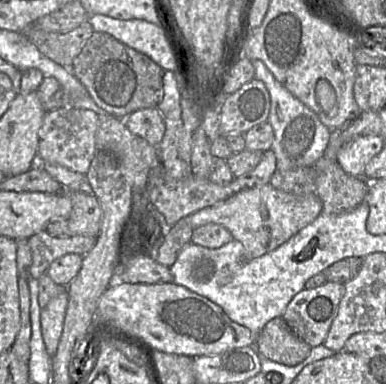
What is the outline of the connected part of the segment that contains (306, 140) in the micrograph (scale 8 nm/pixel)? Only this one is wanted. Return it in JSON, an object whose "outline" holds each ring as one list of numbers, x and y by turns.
{"outline":[[261,60,251,61,255,68,255,79,264,83,270,95,270,111,267,121,274,132,271,150,276,156,277,171,289,171,314,164,324,156,331,130,320,121,310,108,278,82]]}

